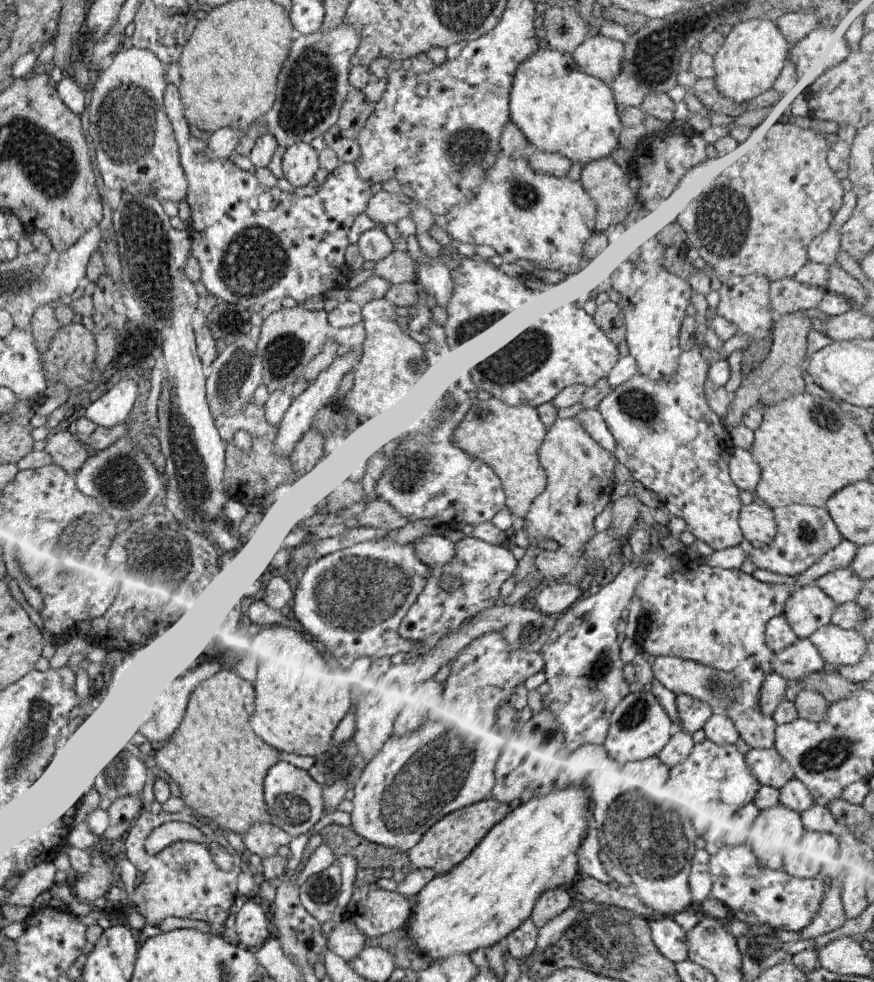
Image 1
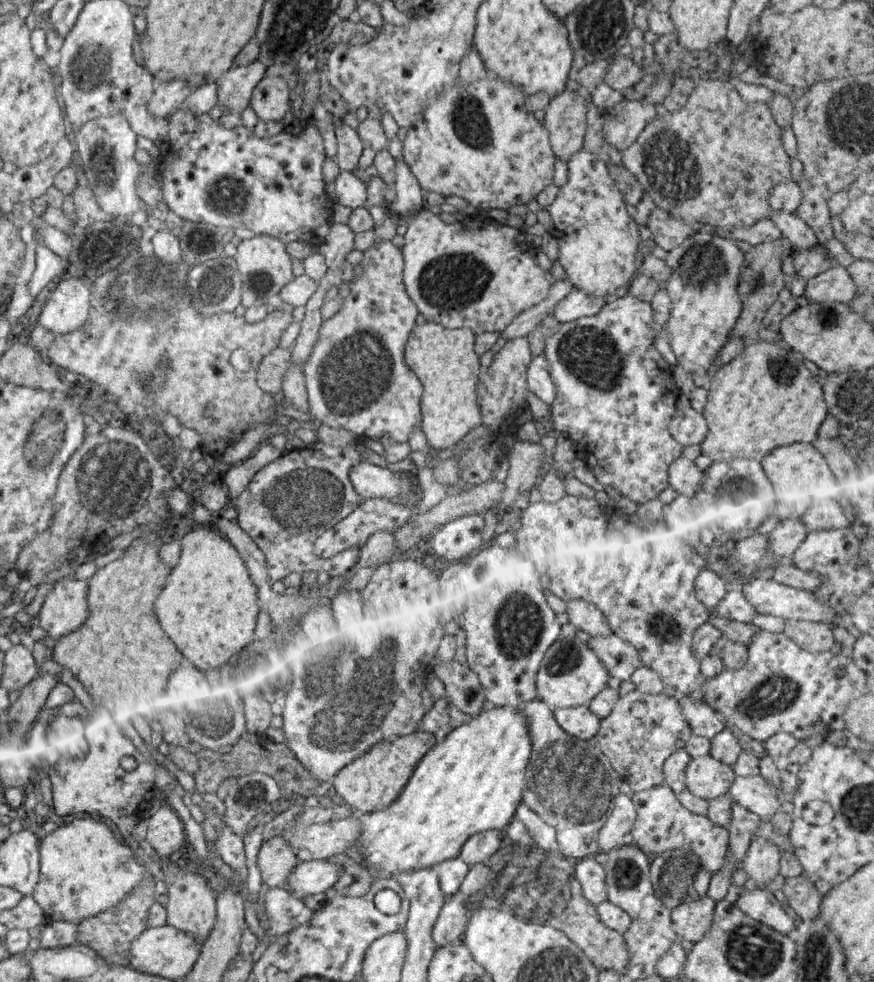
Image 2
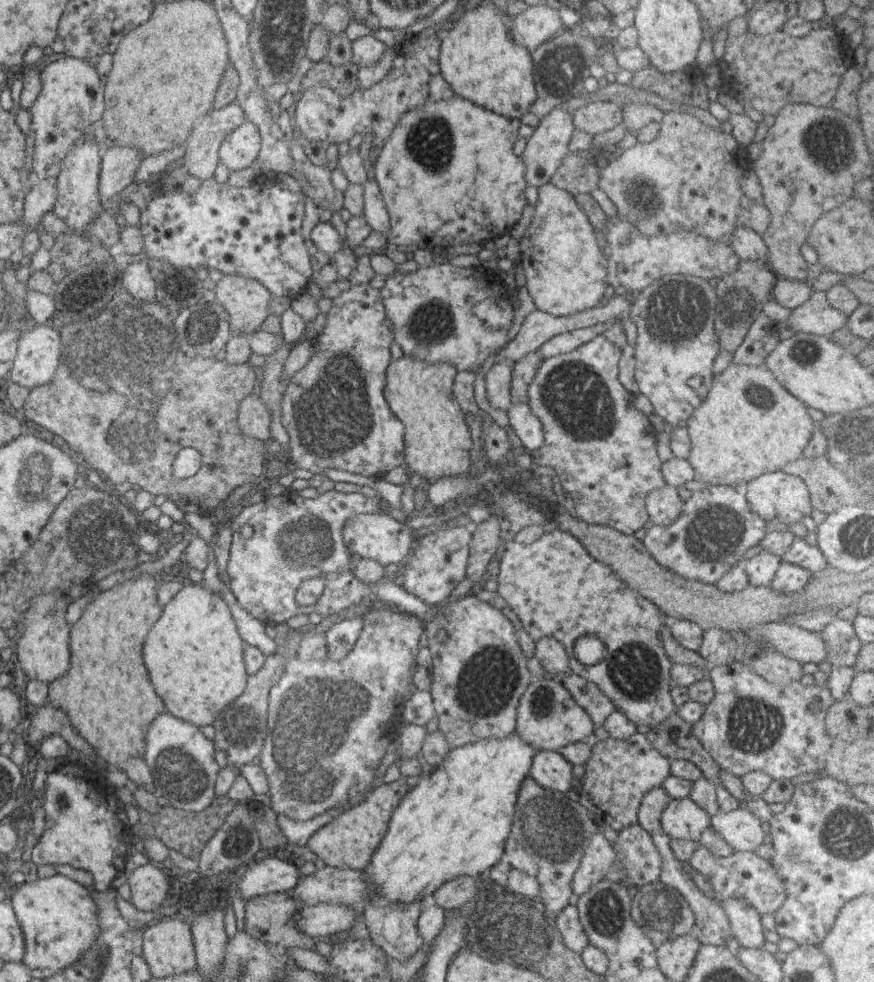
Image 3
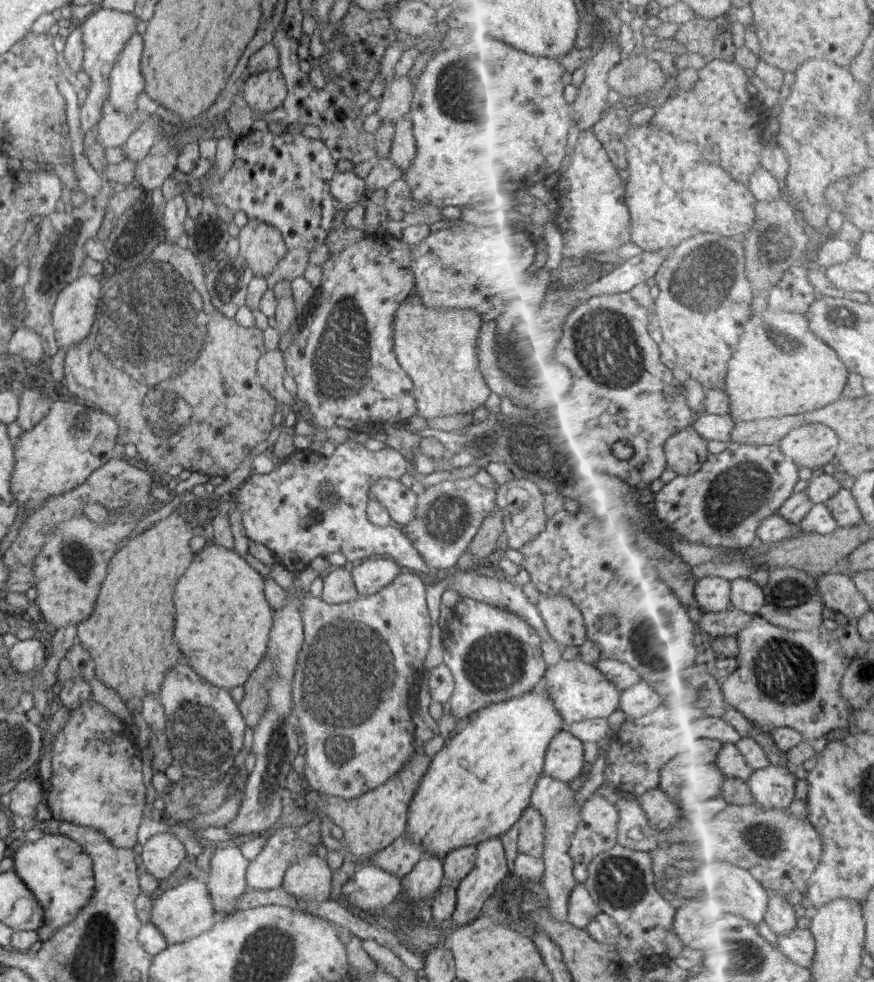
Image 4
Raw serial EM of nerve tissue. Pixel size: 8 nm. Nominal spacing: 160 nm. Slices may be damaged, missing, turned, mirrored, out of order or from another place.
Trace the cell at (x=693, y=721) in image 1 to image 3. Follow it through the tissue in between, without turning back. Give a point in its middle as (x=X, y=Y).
(x=599, y=707)

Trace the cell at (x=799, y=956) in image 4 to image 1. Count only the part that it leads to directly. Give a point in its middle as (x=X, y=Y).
(x=844, y=956)

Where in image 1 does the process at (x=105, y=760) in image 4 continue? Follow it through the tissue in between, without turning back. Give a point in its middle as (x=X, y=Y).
(x=188, y=884)

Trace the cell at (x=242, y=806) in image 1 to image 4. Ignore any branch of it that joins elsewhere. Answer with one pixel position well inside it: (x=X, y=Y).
(x=131, y=631)

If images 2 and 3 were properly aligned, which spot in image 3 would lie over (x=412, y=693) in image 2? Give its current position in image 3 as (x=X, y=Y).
(x=387, y=743)

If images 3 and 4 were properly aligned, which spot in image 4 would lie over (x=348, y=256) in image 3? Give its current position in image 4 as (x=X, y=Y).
(x=367, y=209)

